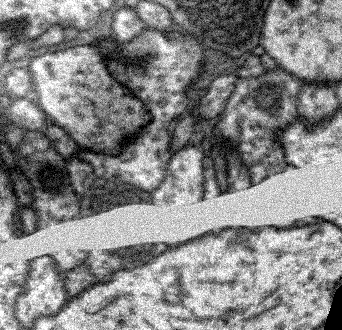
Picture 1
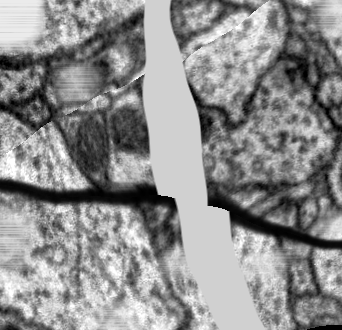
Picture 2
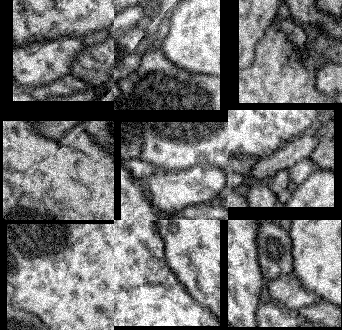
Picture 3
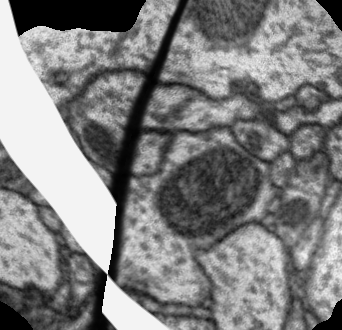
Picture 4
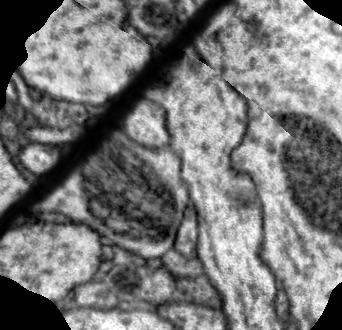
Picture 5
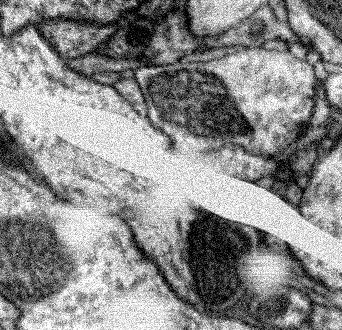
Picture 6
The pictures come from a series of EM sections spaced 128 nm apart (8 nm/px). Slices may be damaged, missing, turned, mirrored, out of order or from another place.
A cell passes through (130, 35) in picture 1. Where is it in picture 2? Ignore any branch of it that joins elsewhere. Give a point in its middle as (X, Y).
(332, 91)

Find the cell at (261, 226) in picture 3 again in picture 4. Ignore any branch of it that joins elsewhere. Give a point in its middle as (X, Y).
(1, 167)

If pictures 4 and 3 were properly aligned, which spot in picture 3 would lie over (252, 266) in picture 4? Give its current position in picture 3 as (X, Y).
(198, 21)

